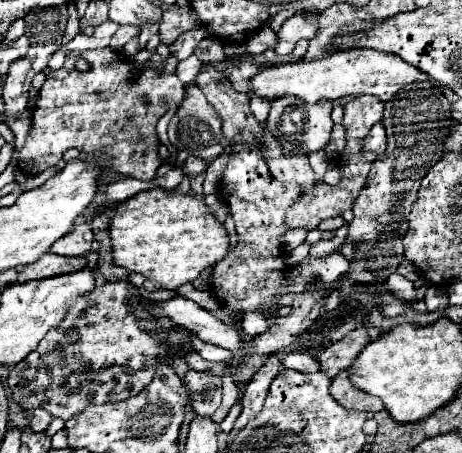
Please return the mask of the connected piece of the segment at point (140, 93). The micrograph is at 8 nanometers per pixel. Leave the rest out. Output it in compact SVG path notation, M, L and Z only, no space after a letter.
M105 47L83 51L83 59L91 65L87 71L75 67L77 59L79 55L69 53L65 65L47 75L33 111L33 127L17 157L17 167L25 175L37 175L45 167L57 165L67 149L79 149L93 155L104 168L151 181L161 165L155 125L169 107L179 105L185 97L185 85L175 75L177 57L169 55L159 65L135 69L135 63L121 51Z

